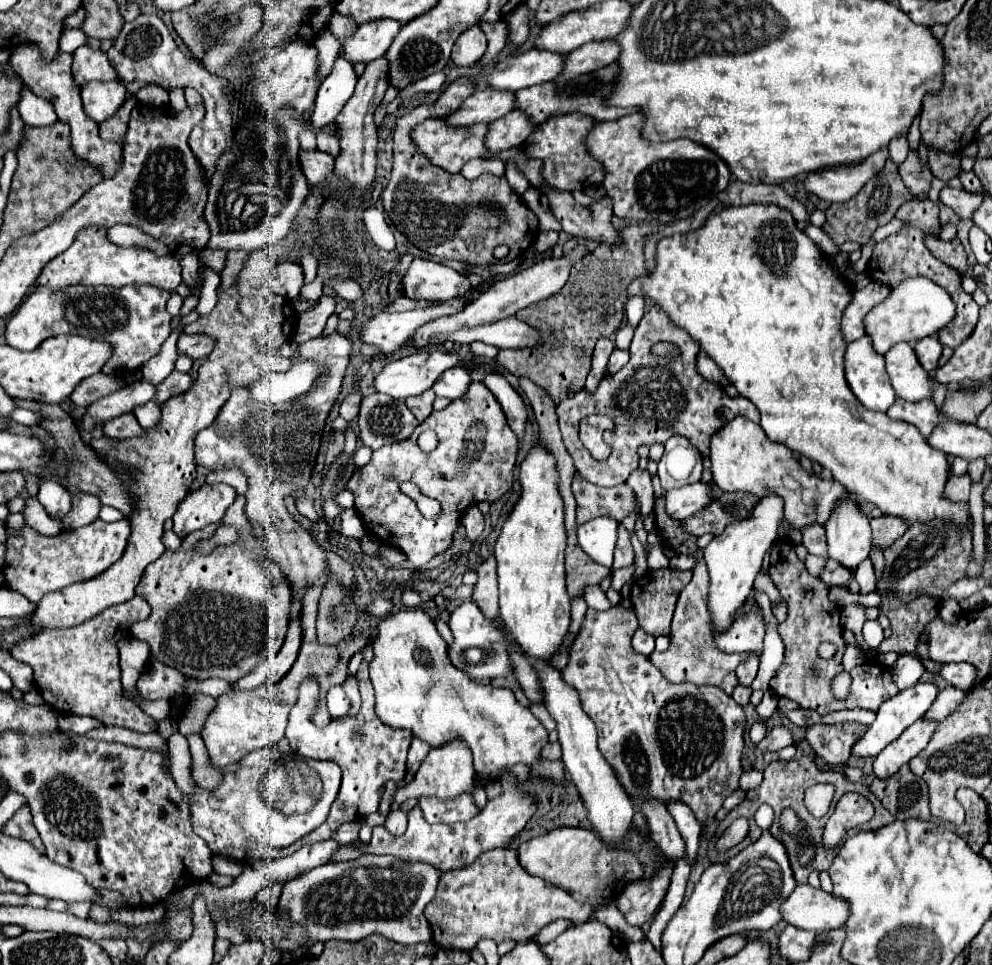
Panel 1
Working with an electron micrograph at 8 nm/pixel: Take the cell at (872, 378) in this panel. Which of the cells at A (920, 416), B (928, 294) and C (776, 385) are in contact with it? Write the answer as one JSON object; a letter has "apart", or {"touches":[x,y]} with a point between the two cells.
{"A":{"touches":[891,404]},"B":{"touches":[872,345]},"C":{"touches":[852,391]}}

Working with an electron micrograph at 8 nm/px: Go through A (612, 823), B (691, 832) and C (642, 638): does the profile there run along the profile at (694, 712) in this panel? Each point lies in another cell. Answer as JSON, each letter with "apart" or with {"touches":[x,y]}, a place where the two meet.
{"A":{"touches":[596,732]},"B":{"touches":[687,806]},"C":{"touches":[633,647]}}

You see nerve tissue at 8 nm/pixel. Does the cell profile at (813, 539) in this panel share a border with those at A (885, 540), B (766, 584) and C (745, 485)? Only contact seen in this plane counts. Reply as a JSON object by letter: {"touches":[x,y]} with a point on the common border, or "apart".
{"A":"apart","B":"apart","C":{"touches":[811,525]}}

